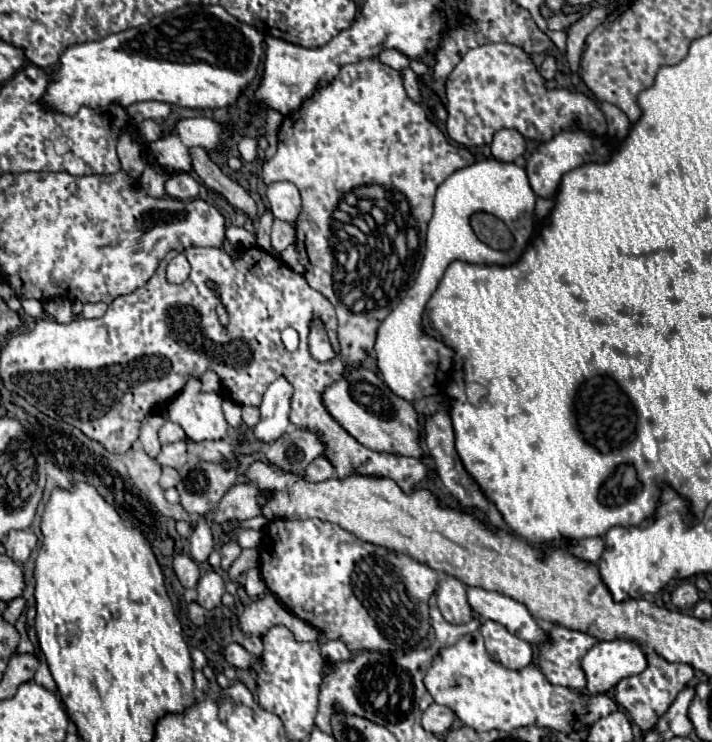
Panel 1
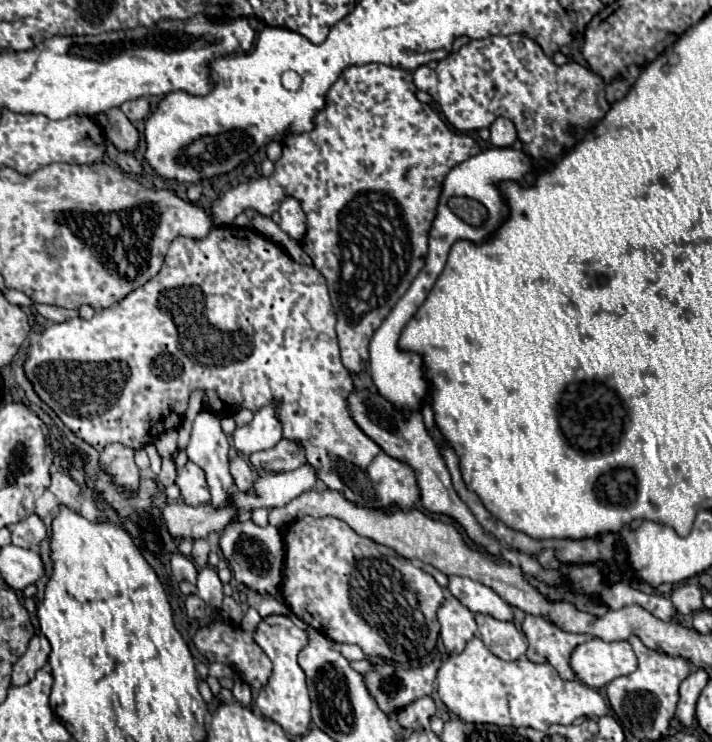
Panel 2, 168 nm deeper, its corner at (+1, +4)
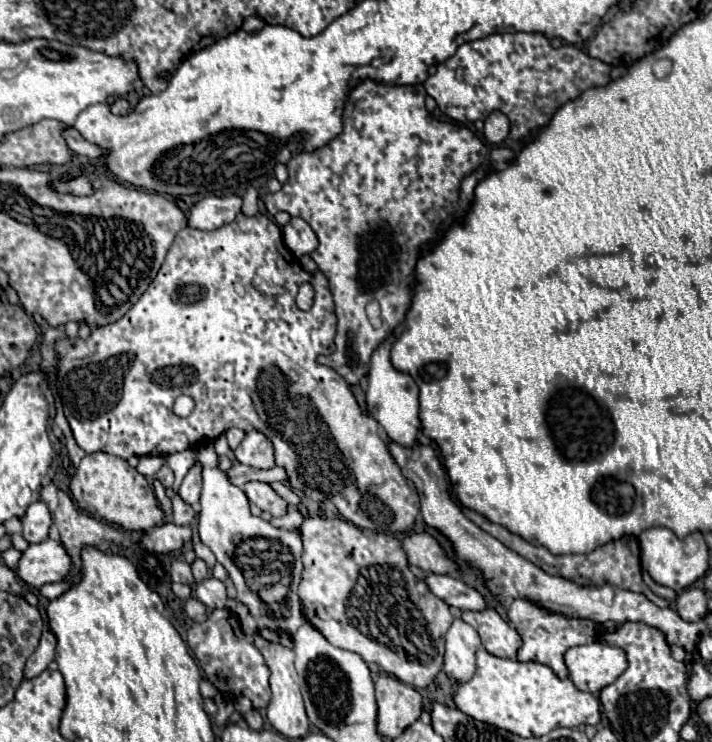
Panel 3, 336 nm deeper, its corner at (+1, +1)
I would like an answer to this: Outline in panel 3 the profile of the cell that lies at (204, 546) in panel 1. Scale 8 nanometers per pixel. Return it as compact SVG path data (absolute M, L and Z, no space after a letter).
M196 559L194 565L192 565L192 575L194 575L194 583L198 585L200 581L204 581L204 579L210 577L210 569L204 565L202 559Z

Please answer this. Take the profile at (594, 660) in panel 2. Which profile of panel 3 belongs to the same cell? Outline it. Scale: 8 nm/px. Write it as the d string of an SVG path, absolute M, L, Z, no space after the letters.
M600 641L568 649L564 661L576 689L590 693L600 693L600 689L614 683L628 667L622 649Z

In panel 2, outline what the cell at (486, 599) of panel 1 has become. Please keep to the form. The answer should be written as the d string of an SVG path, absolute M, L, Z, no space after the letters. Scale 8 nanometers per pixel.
M450 576L448 590L474 614L490 614L506 622L514 620L514 608L482 582L474 582L462 576Z

